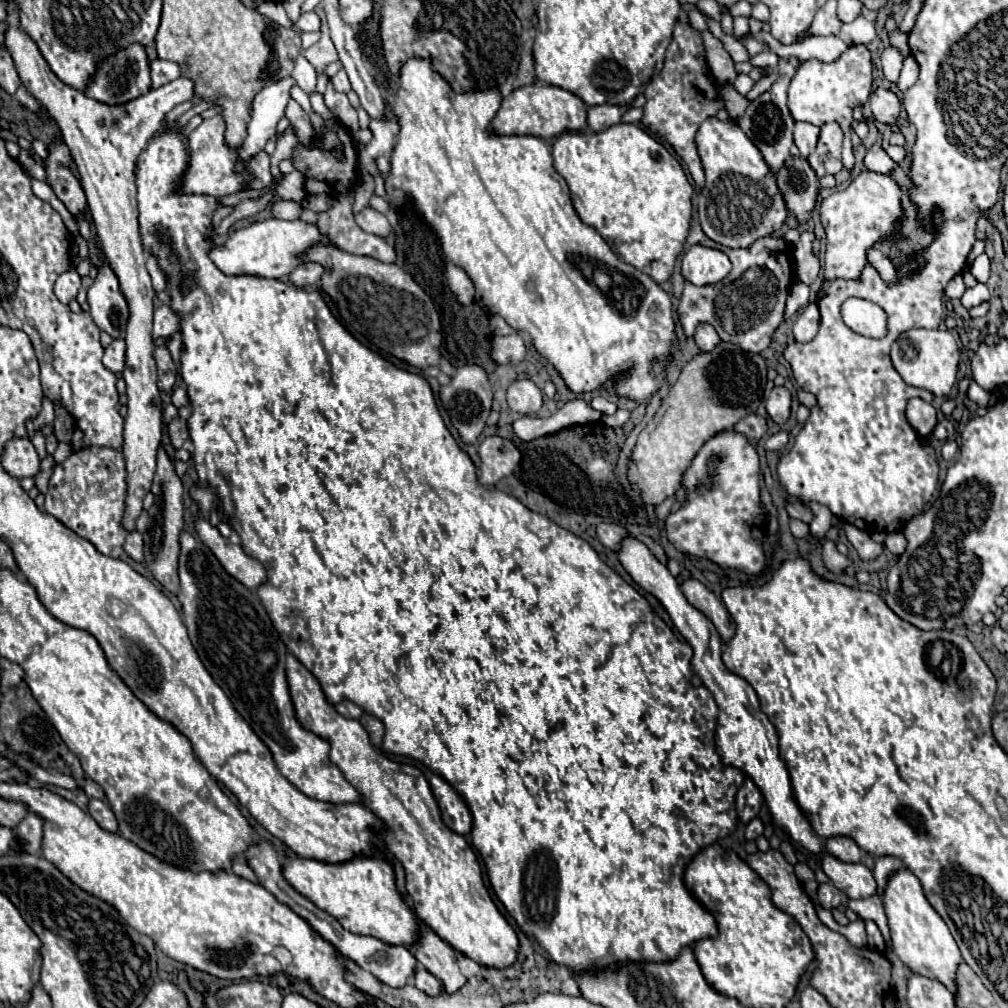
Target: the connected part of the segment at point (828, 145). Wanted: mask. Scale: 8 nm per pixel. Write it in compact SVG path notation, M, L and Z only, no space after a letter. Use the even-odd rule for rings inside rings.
M825 124L821 126L819 142L815 152L809 156L809 164L815 170L817 178L827 174L841 172L841 146L843 146L843 132L839 124Z

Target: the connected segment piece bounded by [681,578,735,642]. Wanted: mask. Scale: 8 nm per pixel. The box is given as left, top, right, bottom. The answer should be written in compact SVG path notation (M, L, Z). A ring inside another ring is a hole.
M687 578L681 584L681 590L683 590L685 598L715 624L717 632L721 634L721 638L725 642L735 634L735 624L733 624L725 604L711 590L707 590L699 580Z

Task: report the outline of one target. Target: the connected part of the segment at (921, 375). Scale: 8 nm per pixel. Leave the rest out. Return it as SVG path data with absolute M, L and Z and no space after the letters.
M913 328L893 342L891 346L891 362L905 384L925 388L935 396L947 396L957 382L957 364L959 364L959 342L953 331L948 329L927 330Z

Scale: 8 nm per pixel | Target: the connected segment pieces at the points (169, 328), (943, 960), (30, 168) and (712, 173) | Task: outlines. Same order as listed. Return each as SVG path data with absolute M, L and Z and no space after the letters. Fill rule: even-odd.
M167 304L157 308L153 318L153 340L159 336L169 336L175 330L179 330L179 316Z
M901 868L889 876L885 892L883 892L883 908L887 914L887 922L889 922L893 950L901 958L901 962L909 966L915 974L935 978L943 982L951 992L955 992L953 980L955 980L955 970L959 962L963 960L961 952L947 924L927 902L921 882L913 872L909 872L907 868Z
M21 150L21 154L19 154L19 164L33 176L33 178L37 178L37 180L45 180L45 170L43 170L43 166L33 158L33 154L29 152L29 150Z
M707 118L699 126L695 142L707 178L697 198L697 214L703 232L711 240L729 248L749 248L749 244L785 224L787 208L777 188L777 174L769 172L769 164L761 160L761 152L757 152L757 146L741 132L737 122Z

